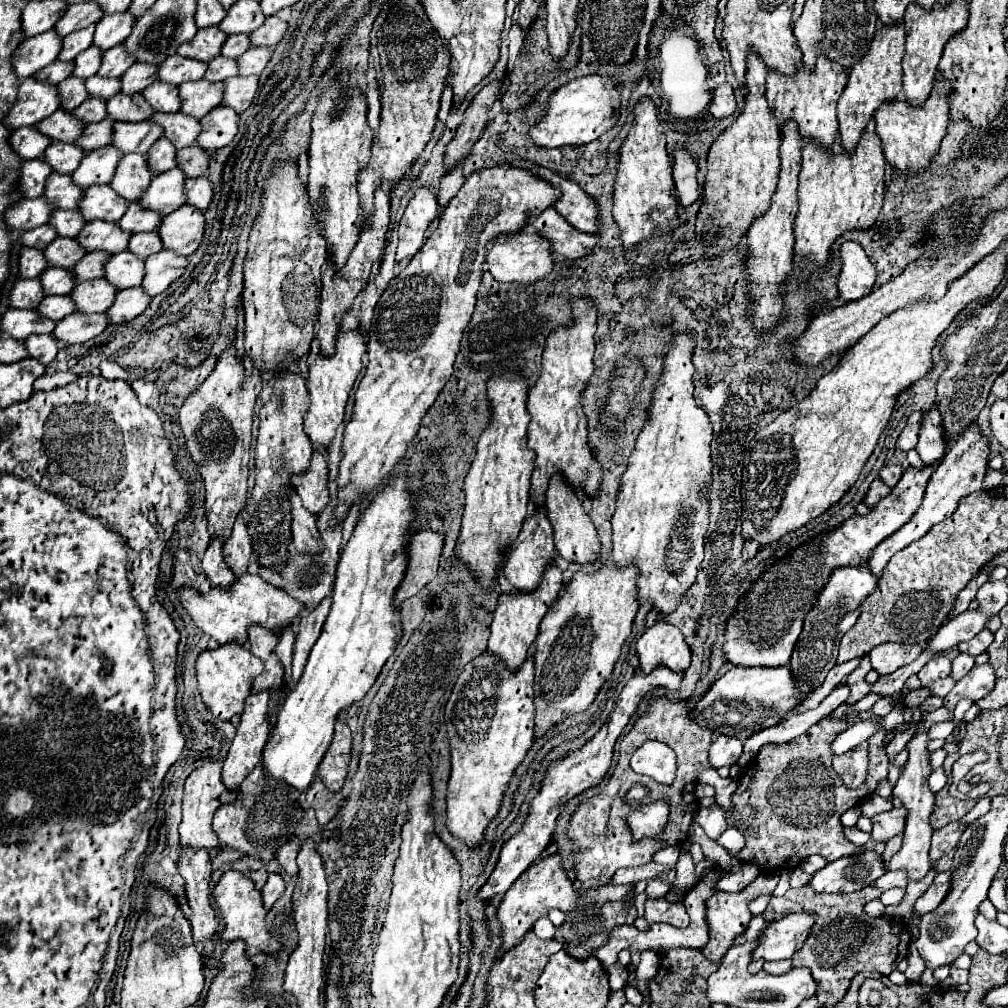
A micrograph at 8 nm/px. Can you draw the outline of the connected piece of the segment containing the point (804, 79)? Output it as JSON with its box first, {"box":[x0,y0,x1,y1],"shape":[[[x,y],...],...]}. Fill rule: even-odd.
{"box":[766,58,848,148],"shape":[[[828,58],[816,60],[816,70],[808,72],[804,66],[798,68],[798,74],[784,76],[780,72],[770,70],[768,82],[766,82],[766,98],[770,102],[770,108],[774,110],[774,118],[778,126],[782,126],[788,120],[794,120],[800,128],[800,136],[808,140],[816,140],[822,148],[832,148],[838,138],[838,120],[836,120],[836,102],[848,82],[846,70],[830,62]]]}

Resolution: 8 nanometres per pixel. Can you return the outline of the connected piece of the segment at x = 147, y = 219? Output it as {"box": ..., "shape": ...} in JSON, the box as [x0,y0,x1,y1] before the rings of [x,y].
{"box":[120,202,162,232],"shape":[[[130,202],[126,214],[120,218],[120,226],[128,232],[152,232],[158,230],[162,222],[162,214],[158,214],[156,210],[146,210],[142,204],[138,202]]]}

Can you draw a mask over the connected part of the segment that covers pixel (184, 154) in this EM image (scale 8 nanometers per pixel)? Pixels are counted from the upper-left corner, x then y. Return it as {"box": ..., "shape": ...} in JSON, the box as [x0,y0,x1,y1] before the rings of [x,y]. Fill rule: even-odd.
{"box":[178,146,210,178],"shape":[[[188,146],[178,150],[178,162],[188,178],[198,178],[208,170],[210,152],[202,150],[200,146]]]}

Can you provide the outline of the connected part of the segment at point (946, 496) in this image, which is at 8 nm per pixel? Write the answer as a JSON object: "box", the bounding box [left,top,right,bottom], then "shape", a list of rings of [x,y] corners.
{"box":[870,426,990,574],"shape":[[[968,426],[958,436],[958,440],[950,446],[946,458],[938,464],[936,472],[930,476],[930,482],[928,482],[926,492],[924,492],[924,500],[918,506],[916,514],[910,518],[910,522],[906,522],[900,530],[896,530],[892,536],[888,536],[884,542],[880,542],[878,548],[874,550],[874,554],[870,556],[870,570],[874,574],[880,574],[886,568],[888,560],[896,552],[900,552],[904,546],[912,544],[914,540],[920,540],[934,524],[938,524],[944,518],[948,518],[956,510],[960,498],[964,498],[966,494],[984,490],[984,484],[982,482],[984,482],[984,476],[988,472],[988,454],[990,454],[988,438],[982,434],[982,430],[978,426]]]}

